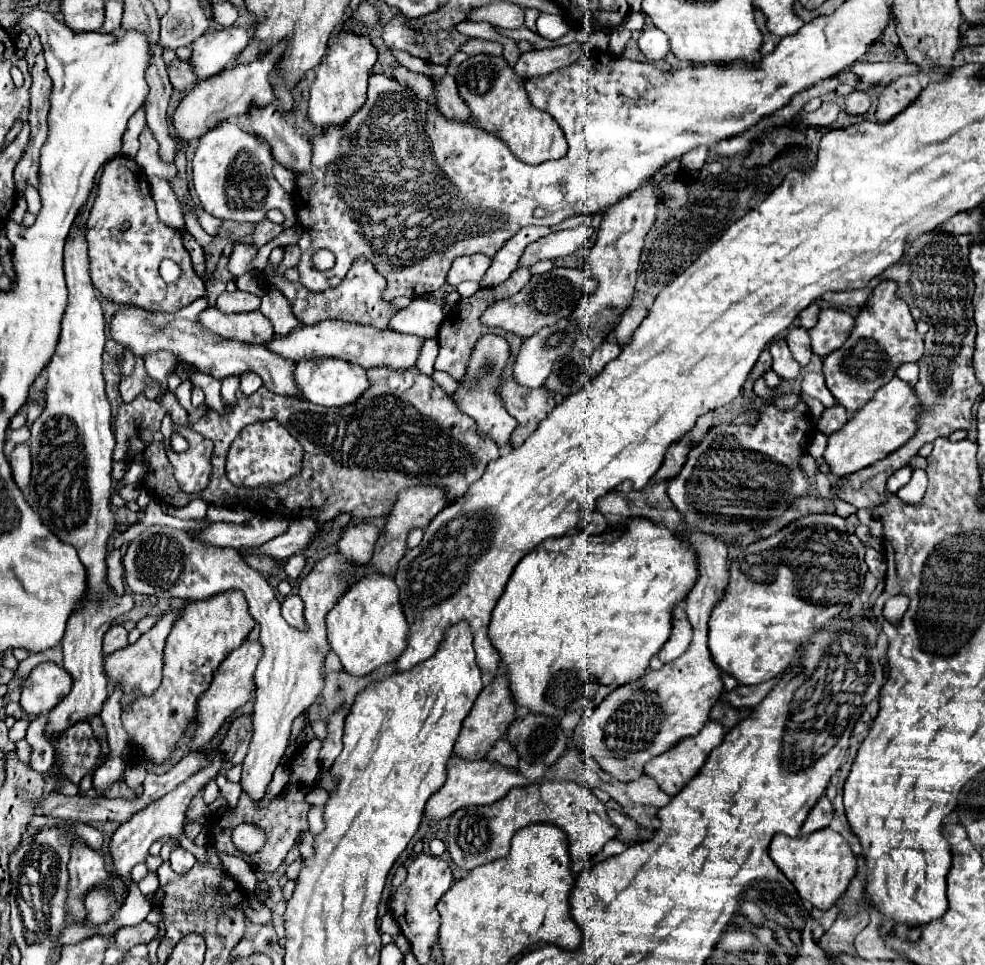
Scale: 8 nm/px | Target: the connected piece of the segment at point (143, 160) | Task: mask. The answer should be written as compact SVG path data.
M149 128L143 130L143 134L139 136L139 142L141 142L141 148L139 148L135 160L141 164L141 168L145 170L145 174L147 174L147 176L161 176L161 178L165 178L165 180L171 180L171 178L177 174L177 172L175 172L175 166L167 166L167 164L159 158L159 154L157 154L159 144L157 144L157 140L153 138L153 134L149 132Z

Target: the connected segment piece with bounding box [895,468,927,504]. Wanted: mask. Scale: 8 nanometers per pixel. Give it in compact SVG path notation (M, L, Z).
M915 468L913 470L913 478L907 486L903 486L895 496L901 500L901 502L907 502L907 504L915 504L923 498L927 490L927 472L921 470L921 468Z

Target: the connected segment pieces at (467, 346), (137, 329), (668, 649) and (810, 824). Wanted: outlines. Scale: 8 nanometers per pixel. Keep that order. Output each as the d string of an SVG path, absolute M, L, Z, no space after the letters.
M517 268L511 278L507 278L503 284L499 286L493 286L493 288L481 288L479 292L475 292L473 296L467 296L467 298L461 298L455 308L445 316L443 324L441 324L441 330L439 330L439 356L435 360L435 370L443 370L447 374L451 374L455 380L461 380L465 376L465 368L467 368L467 360L469 360L469 354L477 342L479 336L483 334L497 334L497 336L503 336L505 340L511 342L511 354L517 356L517 352L521 350L521 344L523 340L517 338L517 334L511 334L511 332L505 332L505 330L499 330L499 328L487 328L479 322L483 310L487 310L487 306L503 300L503 298L509 298L513 294L517 294L527 282L531 280L531 272L529 268Z
M199 298L175 314L147 312L141 308L119 310L111 320L111 336L119 344L127 346L139 358L145 358L147 354L153 354L159 350L169 350L175 354L175 358L179 362L193 364L199 372L211 374L219 380L225 376L231 376L231 374L239 376L239 374L251 370L263 378L263 384L269 390L283 394L283 396L299 396L297 388L295 388L295 380L293 380L295 362L269 352L265 346L243 346L243 342L219 338L217 334L207 332L199 322L199 312L203 308L207 308L207 304L209 304L207 298Z
M683 602L675 606L675 612L673 612L673 632L669 636L669 640L663 644L663 648L659 650L659 660L661 662L671 662L675 660L677 656L681 656L687 646L691 644L691 636L693 636L693 626L685 614L685 606Z
M821 796L819 802L807 814L807 820L801 826L801 834L811 834L815 830L827 828L831 822L831 816L833 816L833 804L829 802L827 796Z

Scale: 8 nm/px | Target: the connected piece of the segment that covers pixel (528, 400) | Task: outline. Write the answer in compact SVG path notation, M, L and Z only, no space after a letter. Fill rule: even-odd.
M507 364L505 374L501 376L501 396L505 402L505 408L509 414L517 420L517 428L511 434L509 446L519 448L519 444L525 442L525 438L537 428L537 424L545 418L545 414L551 412L555 406L553 392L547 388L527 388L519 386L511 374L511 366Z

